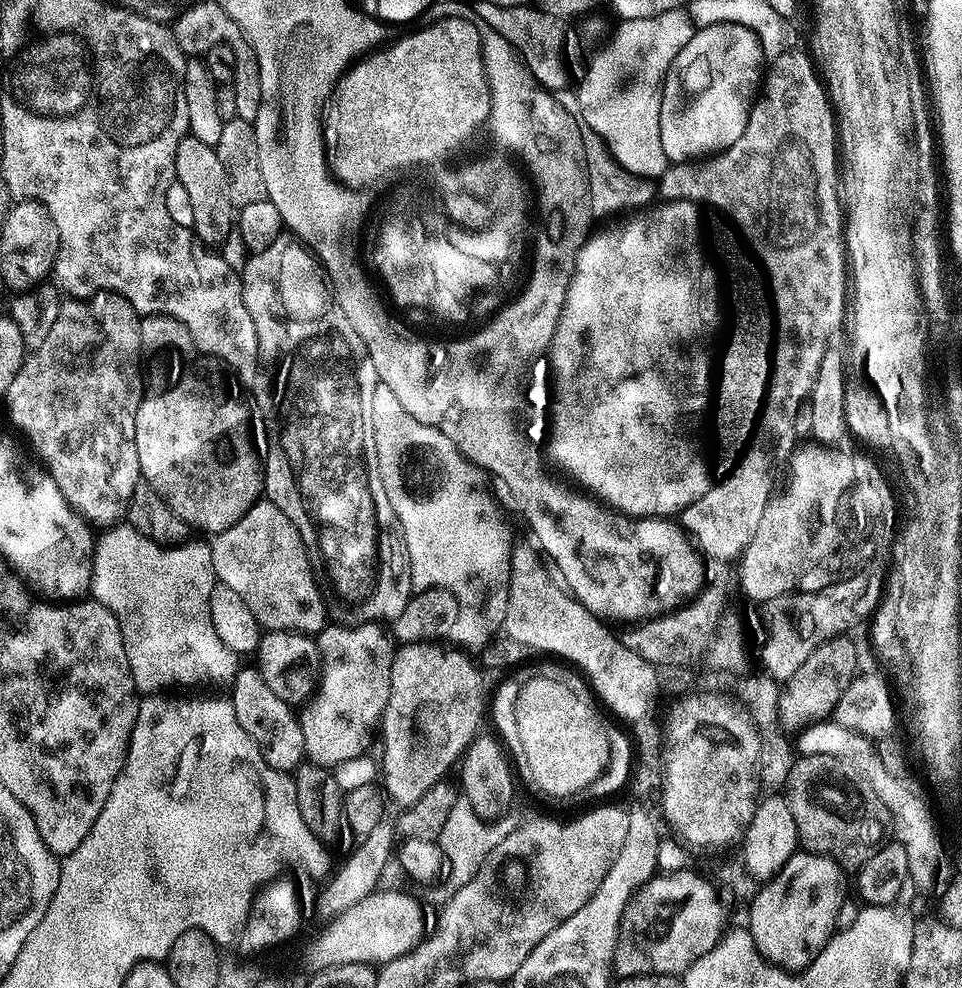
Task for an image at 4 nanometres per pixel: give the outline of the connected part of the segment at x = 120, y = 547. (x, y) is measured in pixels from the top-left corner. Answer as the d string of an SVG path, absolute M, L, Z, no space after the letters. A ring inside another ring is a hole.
M127 522L117 523L115 526L109 527L107 530L101 531L98 539L94 544L92 553L92 587L90 589L91 599L97 600L102 606L106 606L106 610L110 610L110 614L114 614L118 618L118 626L122 630L122 638L124 639L124 649L126 650L126 658L130 662L130 674L134 678L134 686L137 693L140 694L160 694L171 684L224 684L231 685L232 680L242 667L241 657L234 651L230 650L230 646L226 646L226 642L222 642L222 638L218 638L218 633L214 631L214 622L210 622L210 590L214 590L214 586L218 583L216 571L212 565L212 545L211 543L193 539L191 542L185 542L175 546L165 546L154 542L150 538L146 538L146 534L138 534L138 530L134 530Z

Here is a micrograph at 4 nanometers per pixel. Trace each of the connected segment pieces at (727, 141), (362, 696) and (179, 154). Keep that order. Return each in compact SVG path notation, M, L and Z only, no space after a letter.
M712 24L709 28L699 27L693 31L690 42L680 45L664 79L660 133L662 150L669 162L687 164L715 156L717 152L724 152L734 146L738 138L742 138L742 130L746 130L748 112L752 109L762 84L762 69L765 64L766 57L760 50L756 36L740 24Z
M332 622L318 633L318 647L323 660L322 679L314 699L308 706L312 708L305 707L305 712L300 716L304 754L311 763L321 764L322 767L331 770L337 764L365 755L371 749L368 747L372 744L372 727L375 729L381 723L387 699L390 698L391 664L394 655L393 641L387 636L388 641L380 628L383 627L376 622L351 626Z
M186 135L178 142L178 150L174 154L175 183L181 184L190 194L190 203L194 210L194 226L192 231L201 245L224 244L228 235L234 232L234 205L228 193L226 170L218 158L215 147L198 142L198 138Z

